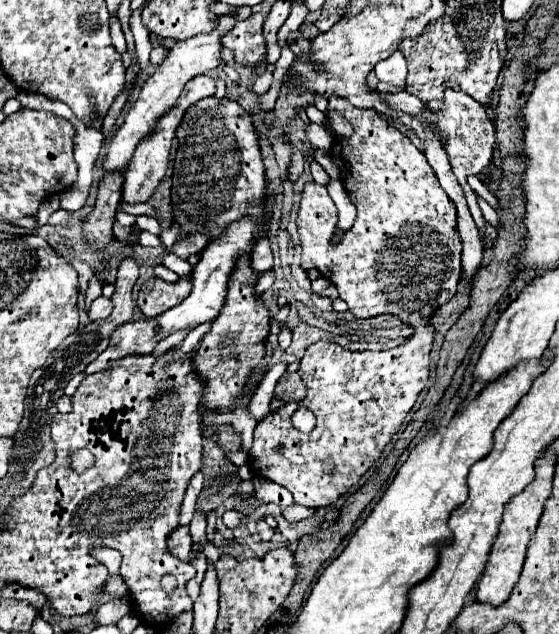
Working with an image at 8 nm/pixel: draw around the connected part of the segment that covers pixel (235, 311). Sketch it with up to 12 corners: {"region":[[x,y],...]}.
{"region":[[249,255],[195,351],[203,405],[231,407],[265,357]]}

